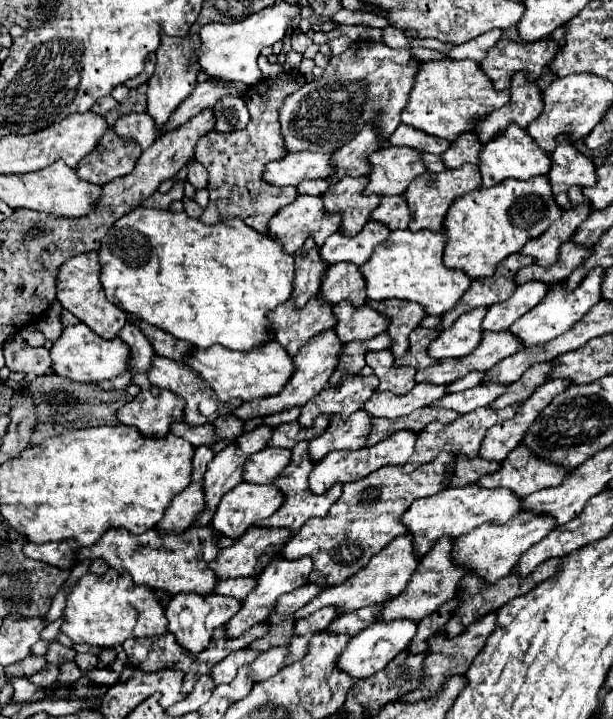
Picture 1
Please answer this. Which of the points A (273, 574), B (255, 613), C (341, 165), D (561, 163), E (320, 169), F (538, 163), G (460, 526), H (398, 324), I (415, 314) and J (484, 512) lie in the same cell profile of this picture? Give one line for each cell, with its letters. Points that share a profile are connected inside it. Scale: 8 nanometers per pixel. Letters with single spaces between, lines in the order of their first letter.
A B
C
D
E
F
G J
H I

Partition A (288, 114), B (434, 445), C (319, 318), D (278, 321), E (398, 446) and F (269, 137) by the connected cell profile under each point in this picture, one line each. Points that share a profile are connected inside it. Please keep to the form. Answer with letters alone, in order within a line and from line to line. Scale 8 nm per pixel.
A
B
C D
E
F

